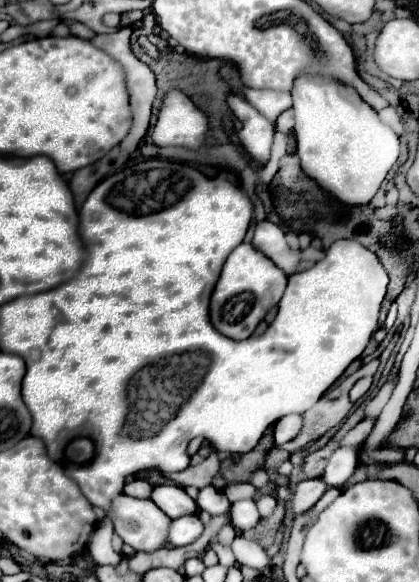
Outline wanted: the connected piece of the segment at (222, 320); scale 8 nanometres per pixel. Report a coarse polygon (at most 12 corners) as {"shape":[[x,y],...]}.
{"shape":[[252,244],[228,256],[210,320],[246,340],[288,278]]}

